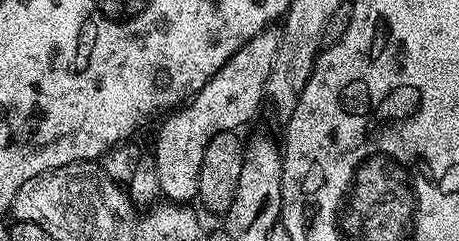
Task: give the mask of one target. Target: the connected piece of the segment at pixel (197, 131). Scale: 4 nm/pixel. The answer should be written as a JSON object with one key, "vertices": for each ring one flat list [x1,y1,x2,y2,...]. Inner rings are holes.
{"vertices":[[270,28,263,31,259,36,255,36,239,50,235,52,235,56,231,56,231,60,219,68,219,72,215,72,215,76,211,80,207,80,207,84,202,90,196,91,192,95,191,100,186,101,180,108,174,109,168,115,169,118,161,126,161,131,157,134,157,150,155,150,158,188,162,195,169,198,168,201,173,204,189,204,197,198,197,189,199,188,199,164,203,164,203,152,207,152,207,144,211,140,211,136,215,136,219,132,227,132,228,130,237,130,245,126,257,114,261,102,266,101,265,85,267,84,267,76,271,76,273,71,273,61,275,60,275,52,281,43,278,31]]}

